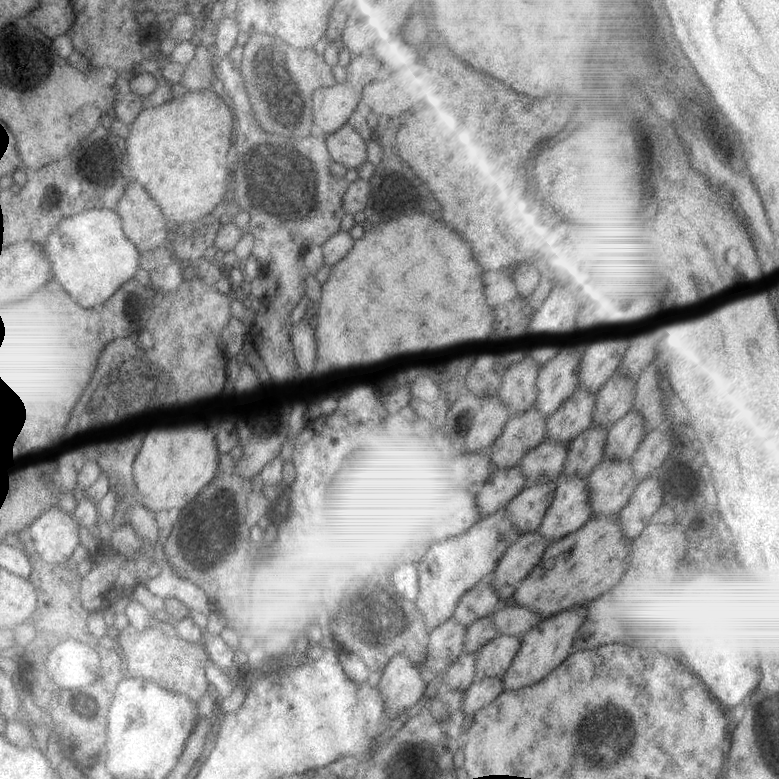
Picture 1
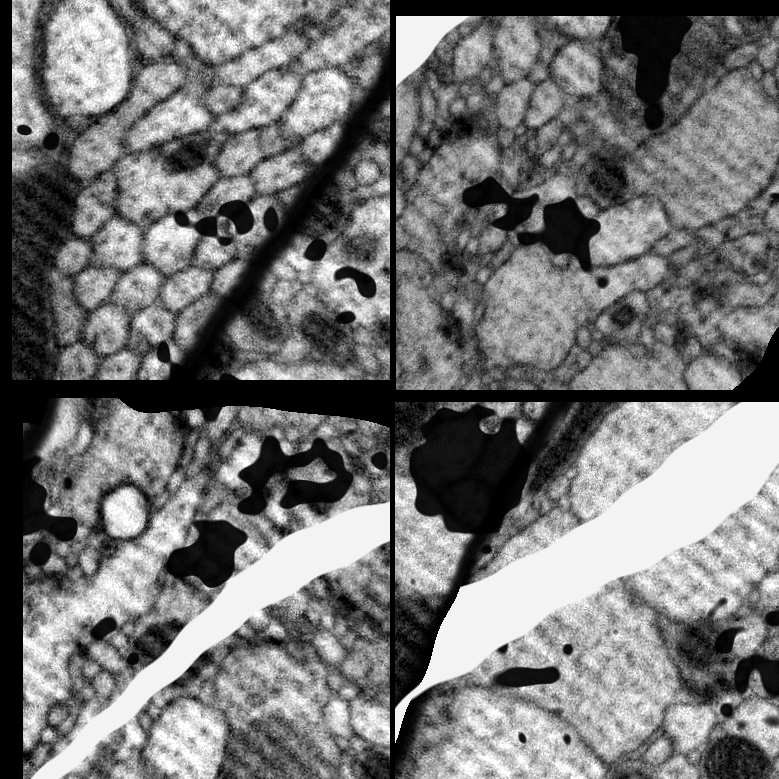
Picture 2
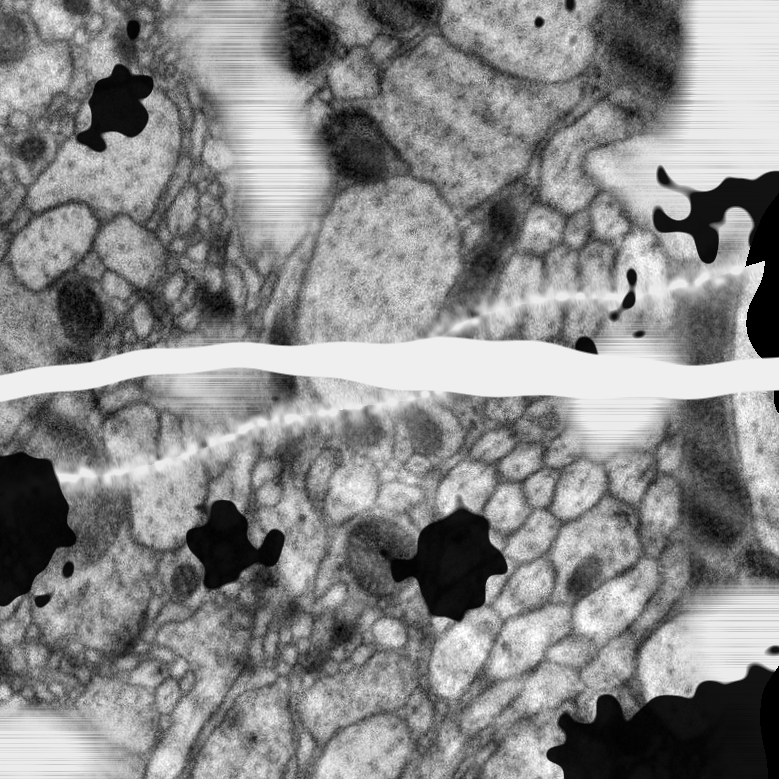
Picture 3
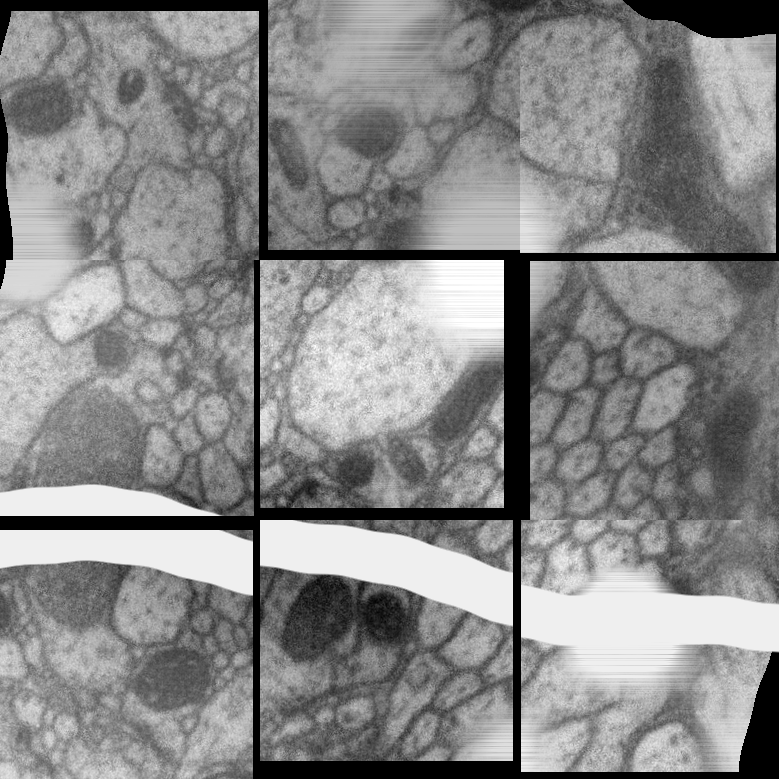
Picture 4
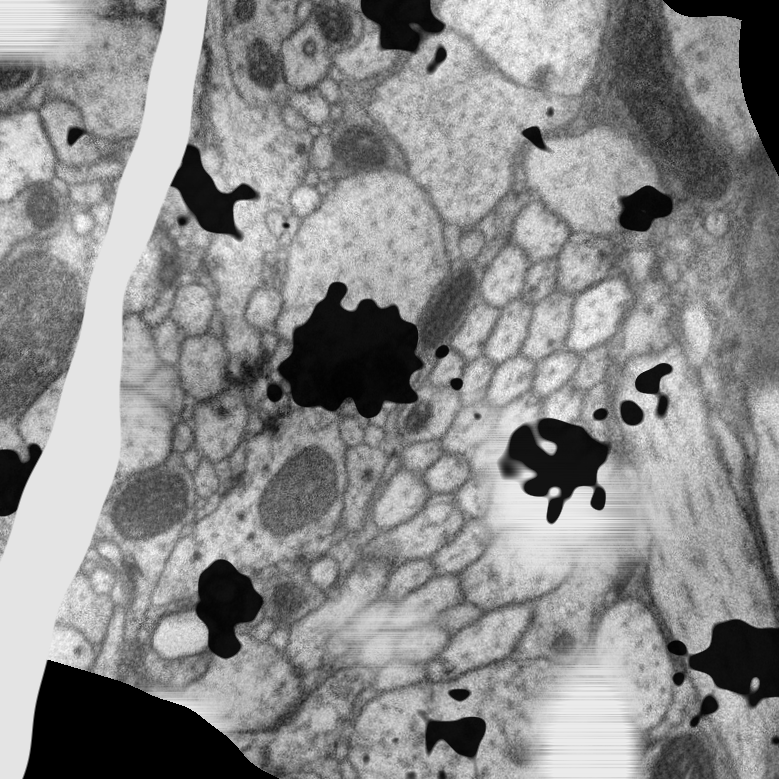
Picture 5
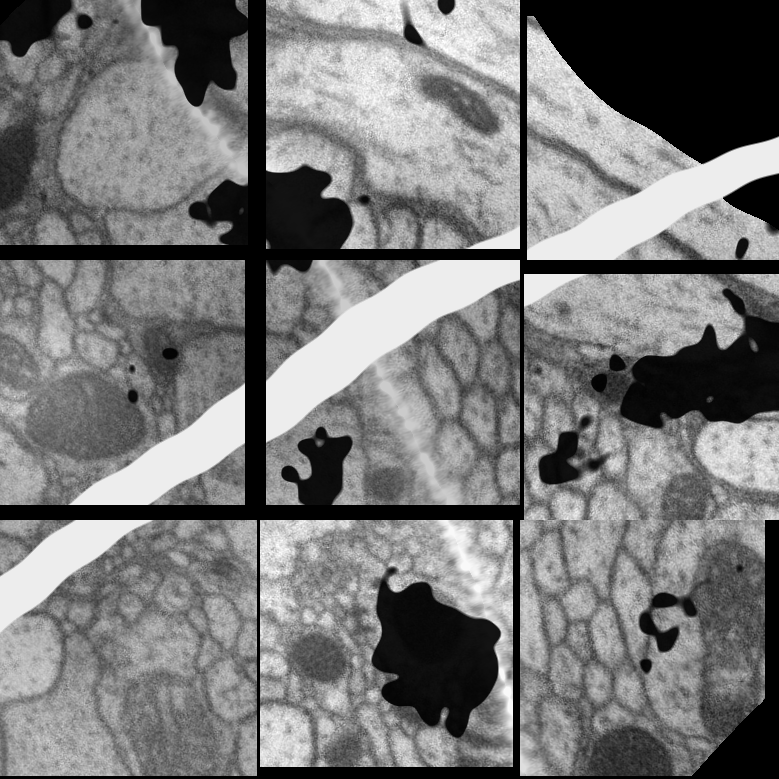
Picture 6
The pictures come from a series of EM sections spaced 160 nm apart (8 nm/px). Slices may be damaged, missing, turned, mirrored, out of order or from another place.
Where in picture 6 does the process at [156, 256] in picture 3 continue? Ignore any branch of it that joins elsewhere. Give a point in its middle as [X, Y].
[2, 556]

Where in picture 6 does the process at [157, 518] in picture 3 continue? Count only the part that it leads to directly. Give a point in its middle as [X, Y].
[272, 742]

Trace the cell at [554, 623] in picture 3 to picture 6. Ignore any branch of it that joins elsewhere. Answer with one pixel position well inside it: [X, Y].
[606, 639]

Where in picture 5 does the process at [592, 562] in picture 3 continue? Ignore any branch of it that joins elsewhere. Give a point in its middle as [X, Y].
[521, 564]

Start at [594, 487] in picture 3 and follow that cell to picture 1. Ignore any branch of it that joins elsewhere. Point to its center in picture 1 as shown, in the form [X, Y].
[571, 508]

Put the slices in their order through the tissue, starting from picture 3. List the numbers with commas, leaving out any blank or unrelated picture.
3, 2, 4, 5, 1, 6

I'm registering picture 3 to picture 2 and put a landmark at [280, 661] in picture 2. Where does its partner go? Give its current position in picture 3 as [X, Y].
[84, 627]

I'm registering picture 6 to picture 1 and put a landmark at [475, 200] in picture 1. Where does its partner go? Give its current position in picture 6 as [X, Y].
[211, 279]

